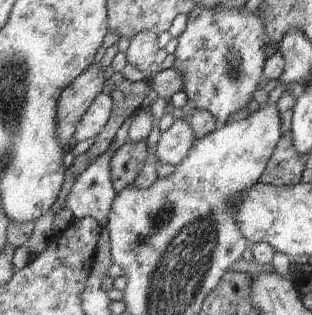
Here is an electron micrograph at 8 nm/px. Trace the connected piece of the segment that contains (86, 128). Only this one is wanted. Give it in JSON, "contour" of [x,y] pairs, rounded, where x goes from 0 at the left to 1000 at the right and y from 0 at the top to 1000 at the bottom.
{"contour":[[[324,295],[304,308],[304,321],[292,327],[292,340],[272,352],[260,384],[240,406],[234,435],[234,457],[272,448],[285,435],[304,435],[327,410],[333,397],[343,397],[343,381],[356,365],[362,340],[362,321],[343,314],[349,302]]]}

